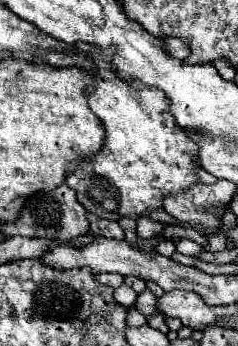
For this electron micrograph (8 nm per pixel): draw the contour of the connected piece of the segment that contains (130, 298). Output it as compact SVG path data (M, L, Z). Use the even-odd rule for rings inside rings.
M122 284L120 288L114 290L114 300L116 300L120 306L124 306L124 308L134 306L134 304L136 304L136 298L138 298L138 294L136 294L130 286L126 286L126 284Z

